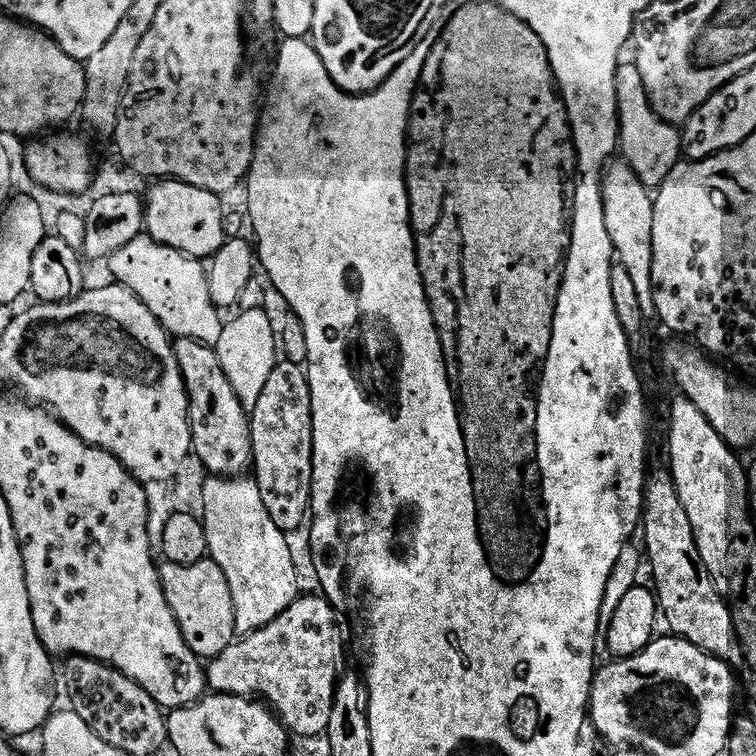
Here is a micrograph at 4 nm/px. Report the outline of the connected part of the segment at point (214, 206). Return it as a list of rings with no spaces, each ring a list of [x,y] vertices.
[[[164,178],[153,184],[156,185],[149,190],[148,196],[143,197],[146,235],[162,246],[170,246],[191,256],[193,260],[207,261],[223,246],[226,239],[221,197],[210,190],[190,186],[181,180]]]

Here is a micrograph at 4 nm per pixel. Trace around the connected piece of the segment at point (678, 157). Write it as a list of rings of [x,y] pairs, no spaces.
[[[624,62],[617,67],[616,110],[620,119],[619,151],[624,152],[623,159],[645,188],[659,189],[664,179],[675,170],[682,160],[682,132],[675,124],[661,119],[652,109],[642,86],[641,74],[635,63]]]

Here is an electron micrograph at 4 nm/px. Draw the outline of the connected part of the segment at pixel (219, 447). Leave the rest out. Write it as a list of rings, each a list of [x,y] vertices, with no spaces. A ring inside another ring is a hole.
[[[179,338],[173,343],[172,350],[180,367],[184,385],[188,391],[188,421],[192,424],[192,452],[204,463],[204,468],[216,478],[240,478],[244,472],[253,467],[251,426],[245,401],[230,386],[230,378],[222,370],[222,362],[218,362],[215,347],[194,342],[190,338]]]

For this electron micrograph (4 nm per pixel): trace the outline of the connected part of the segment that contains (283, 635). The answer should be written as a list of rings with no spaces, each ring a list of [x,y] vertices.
[[[301,595],[282,614],[278,614],[274,622],[262,626],[256,632],[241,635],[230,646],[226,646],[222,654],[207,661],[208,684],[212,687],[209,689],[222,696],[259,698],[276,713],[293,737],[315,737],[328,720],[338,681],[336,671],[340,668],[340,636],[336,633],[336,617],[337,610],[323,595]]]

